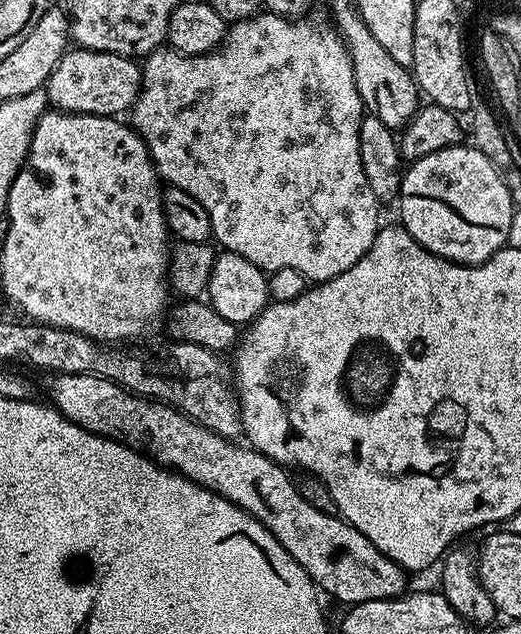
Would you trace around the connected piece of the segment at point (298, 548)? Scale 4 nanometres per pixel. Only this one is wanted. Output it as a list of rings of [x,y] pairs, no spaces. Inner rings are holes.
[[[54,374],[51,379],[46,386],[50,393],[49,405],[68,421],[93,434],[104,434],[115,440],[123,438],[126,445],[142,452],[154,445],[157,461],[163,467],[213,490],[252,515],[325,593],[327,590],[345,604],[357,604],[373,598],[397,598],[407,589],[407,571],[384,556],[368,536],[361,534],[345,518],[337,513],[318,511],[304,500],[295,479],[290,479],[291,471],[279,462],[273,462],[249,445],[234,446],[238,444],[193,422],[174,407],[132,394],[107,378],[91,374]]]

